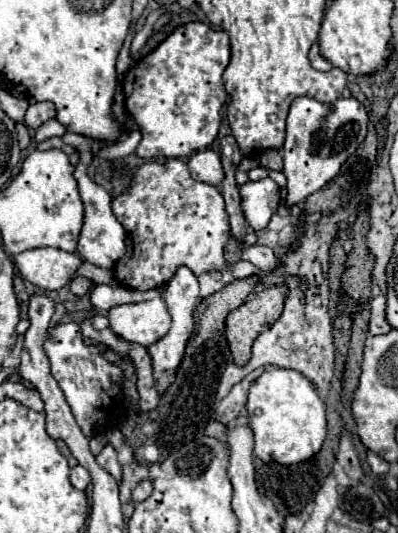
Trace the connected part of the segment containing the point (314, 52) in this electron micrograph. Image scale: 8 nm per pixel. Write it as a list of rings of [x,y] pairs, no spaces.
[[[315,43],[313,47],[311,47],[311,51],[309,51],[309,63],[311,63],[311,67],[315,67],[317,71],[329,71],[333,65],[331,63],[327,63],[321,55],[319,55],[319,45]]]

